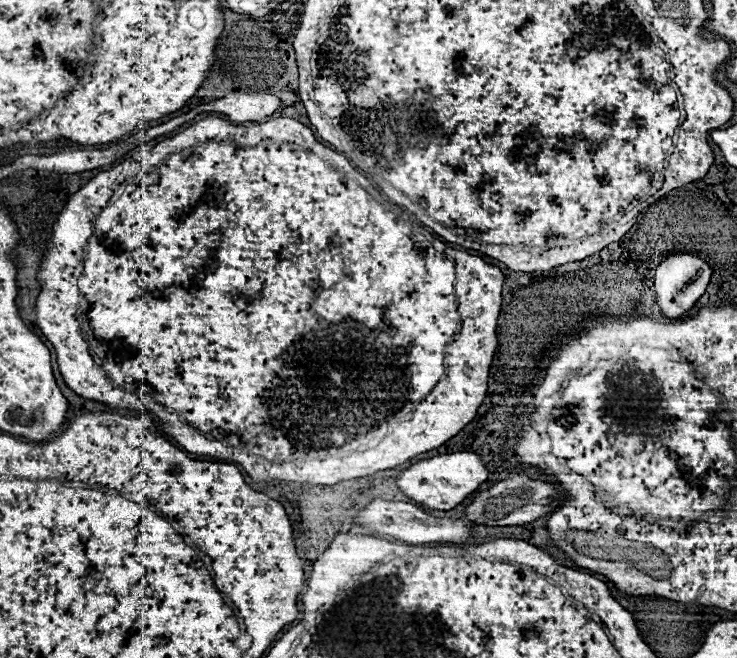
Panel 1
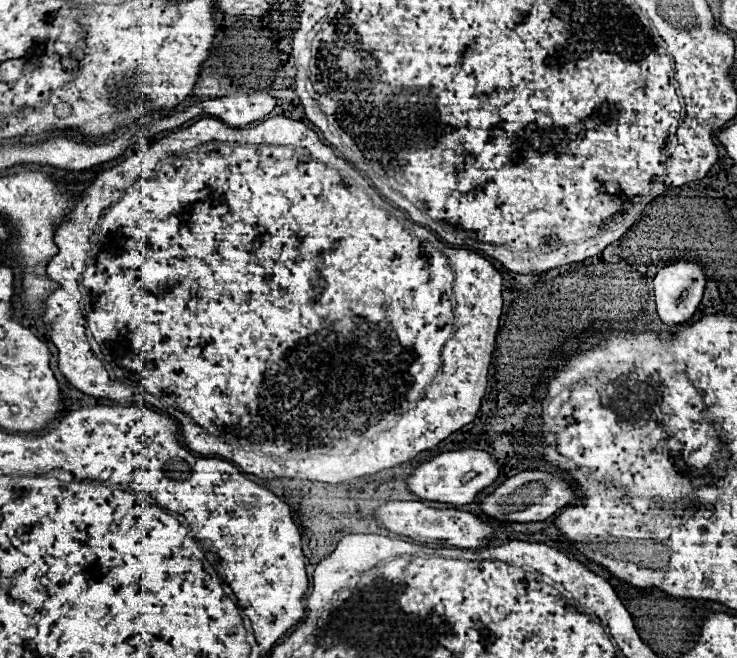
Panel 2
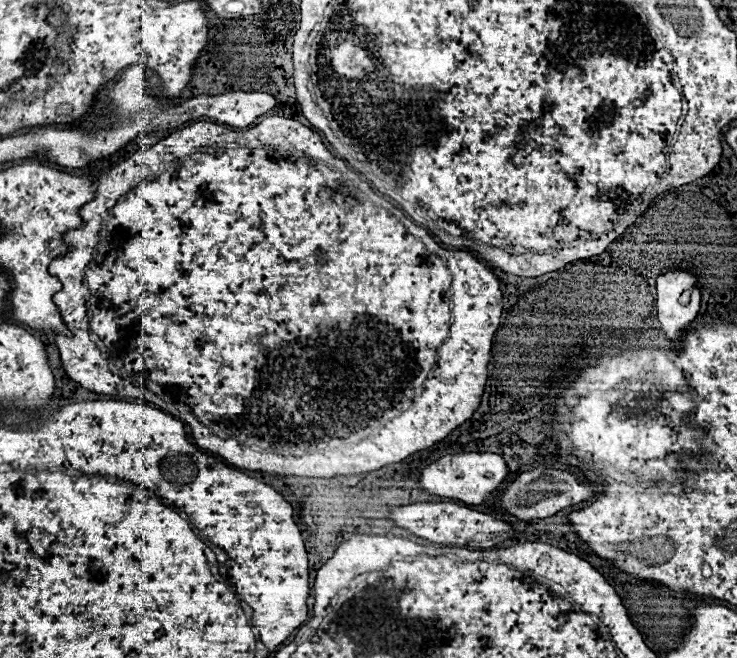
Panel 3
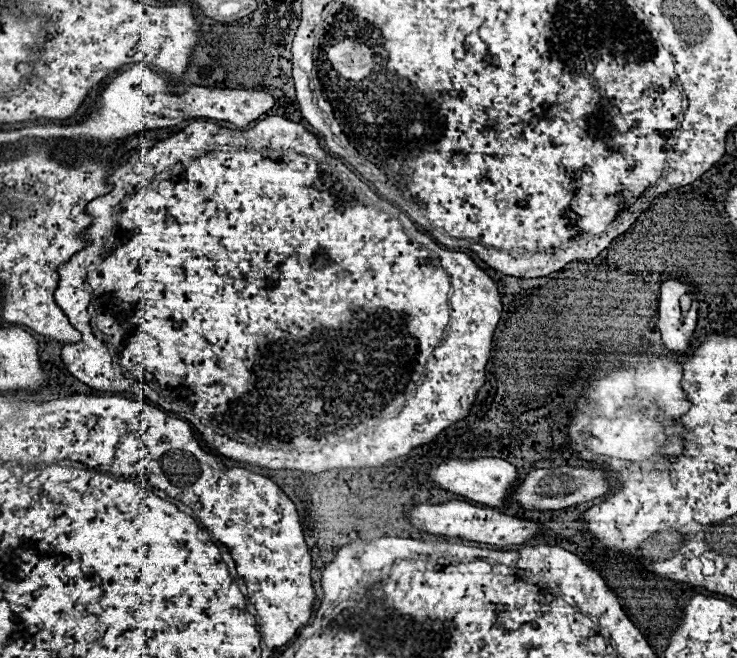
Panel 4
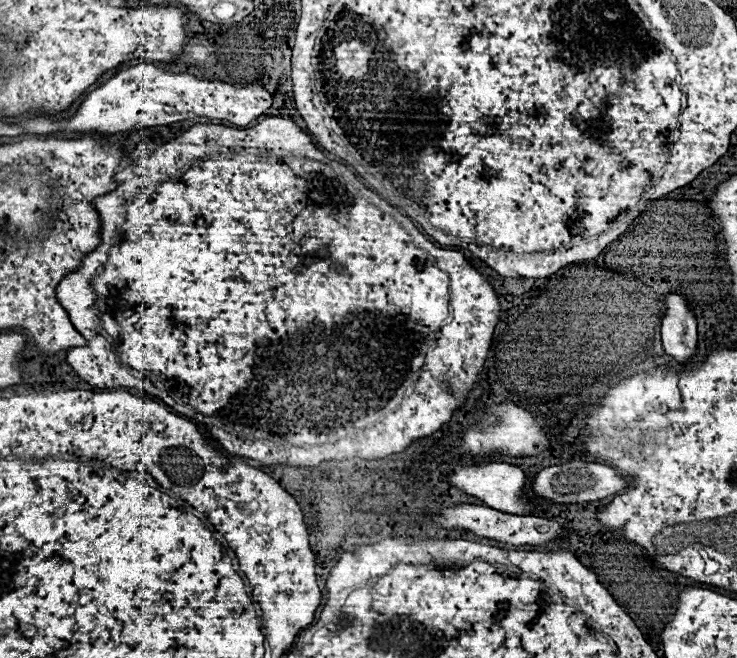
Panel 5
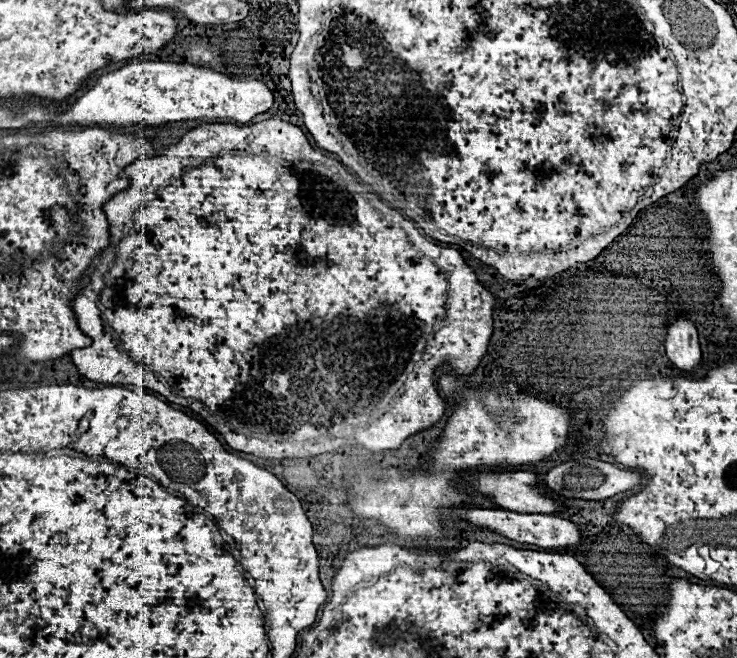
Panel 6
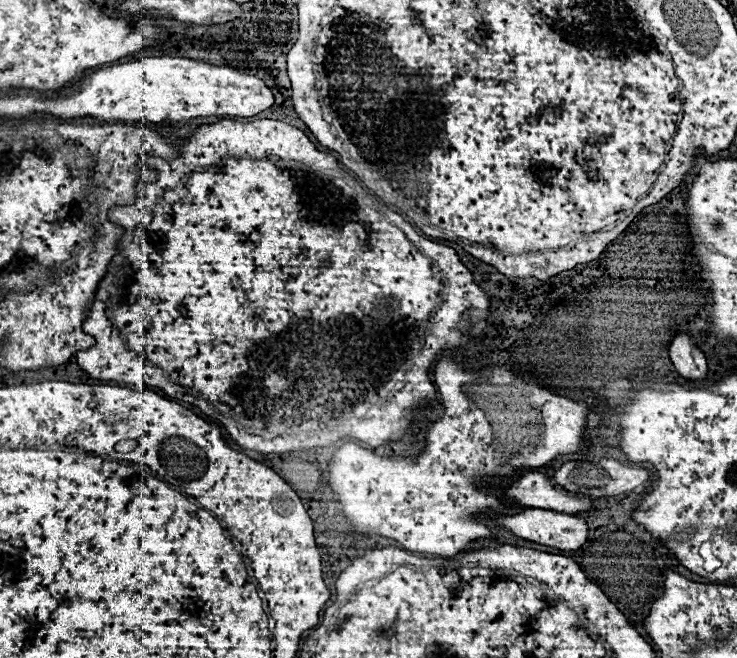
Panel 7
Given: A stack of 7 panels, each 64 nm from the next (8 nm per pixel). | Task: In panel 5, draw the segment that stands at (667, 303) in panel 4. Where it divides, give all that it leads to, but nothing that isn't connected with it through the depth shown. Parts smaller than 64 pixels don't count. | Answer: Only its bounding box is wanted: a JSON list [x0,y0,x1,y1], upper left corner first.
[662,292,696,364]

